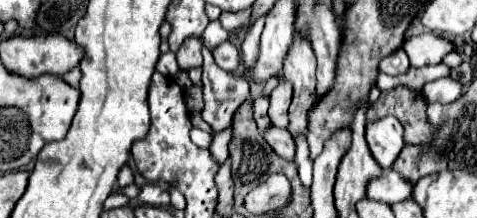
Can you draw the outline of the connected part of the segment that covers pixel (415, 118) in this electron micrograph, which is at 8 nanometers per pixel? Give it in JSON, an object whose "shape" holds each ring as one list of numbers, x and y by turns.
{"shape":[[407,87,383,91,377,103,367,111,367,121,375,121,385,115,397,117,405,127,405,143,429,143,433,127,427,123,427,103,421,93]]}

